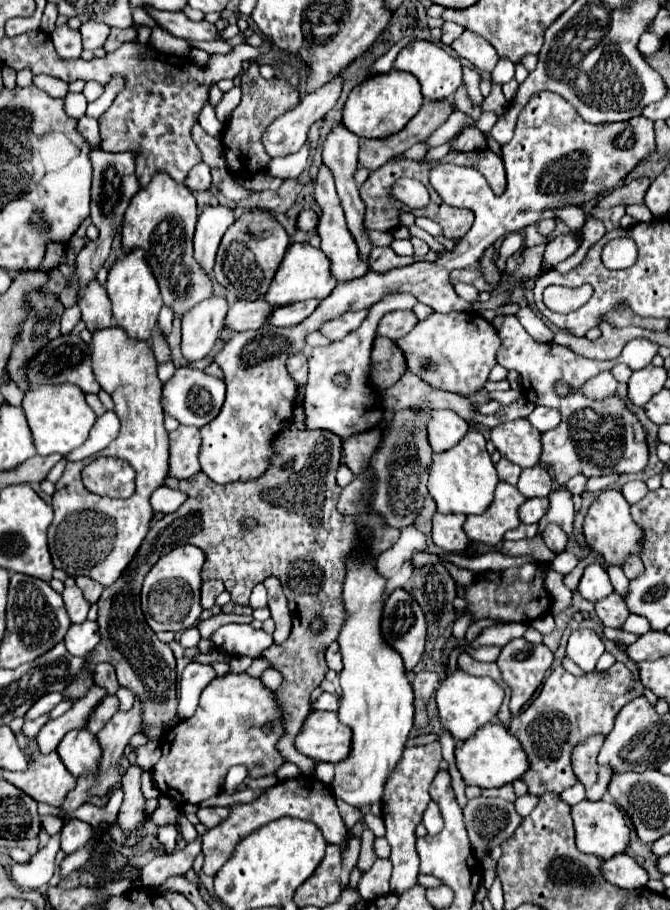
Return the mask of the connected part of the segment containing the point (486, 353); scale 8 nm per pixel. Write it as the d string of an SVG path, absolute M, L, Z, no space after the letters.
M450 312L432 314L422 320L418 328L396 340L396 346L404 352L408 372L414 372L432 388L452 394L476 394L490 378L490 370L496 366L496 354L502 340L498 338L492 322L474 312Z

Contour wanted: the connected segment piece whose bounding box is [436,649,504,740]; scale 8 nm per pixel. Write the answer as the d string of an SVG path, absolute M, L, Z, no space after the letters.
M455 649L450 657L448 672L446 672L446 678L442 680L440 688L436 690L436 704L438 704L438 710L440 710L440 722L444 724L444 728L456 738L456 740L466 740L470 738L480 726L488 724L500 704L502 704L502 698L504 698L504 690L492 680L492 678L478 678L478 676L472 676L464 670L458 668L457 659L461 654L461 649Z

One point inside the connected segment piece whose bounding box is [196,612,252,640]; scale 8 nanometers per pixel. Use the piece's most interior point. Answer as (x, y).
(207, 627)

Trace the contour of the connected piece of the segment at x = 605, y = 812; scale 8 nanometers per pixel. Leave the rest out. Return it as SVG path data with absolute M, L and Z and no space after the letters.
M582 800L572 806L576 846L586 854L610 858L624 852L628 844L628 826L618 806L604 800Z

